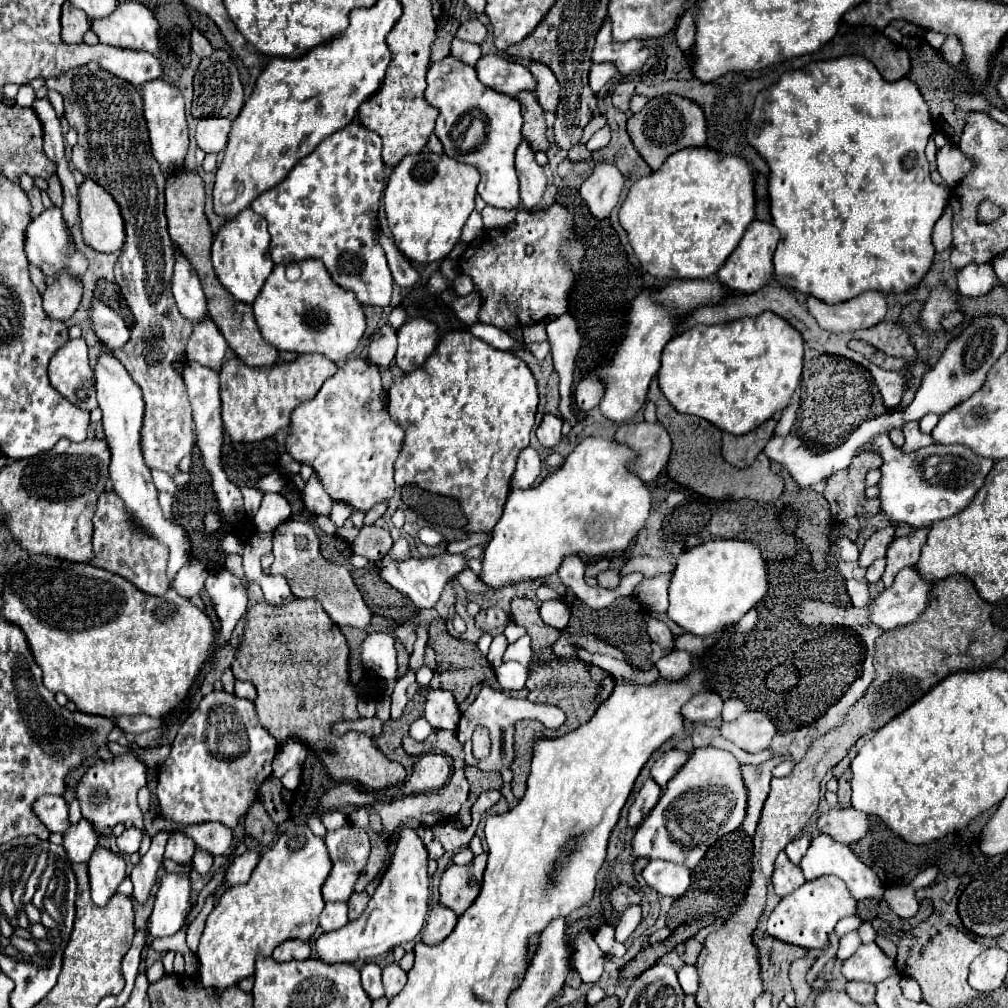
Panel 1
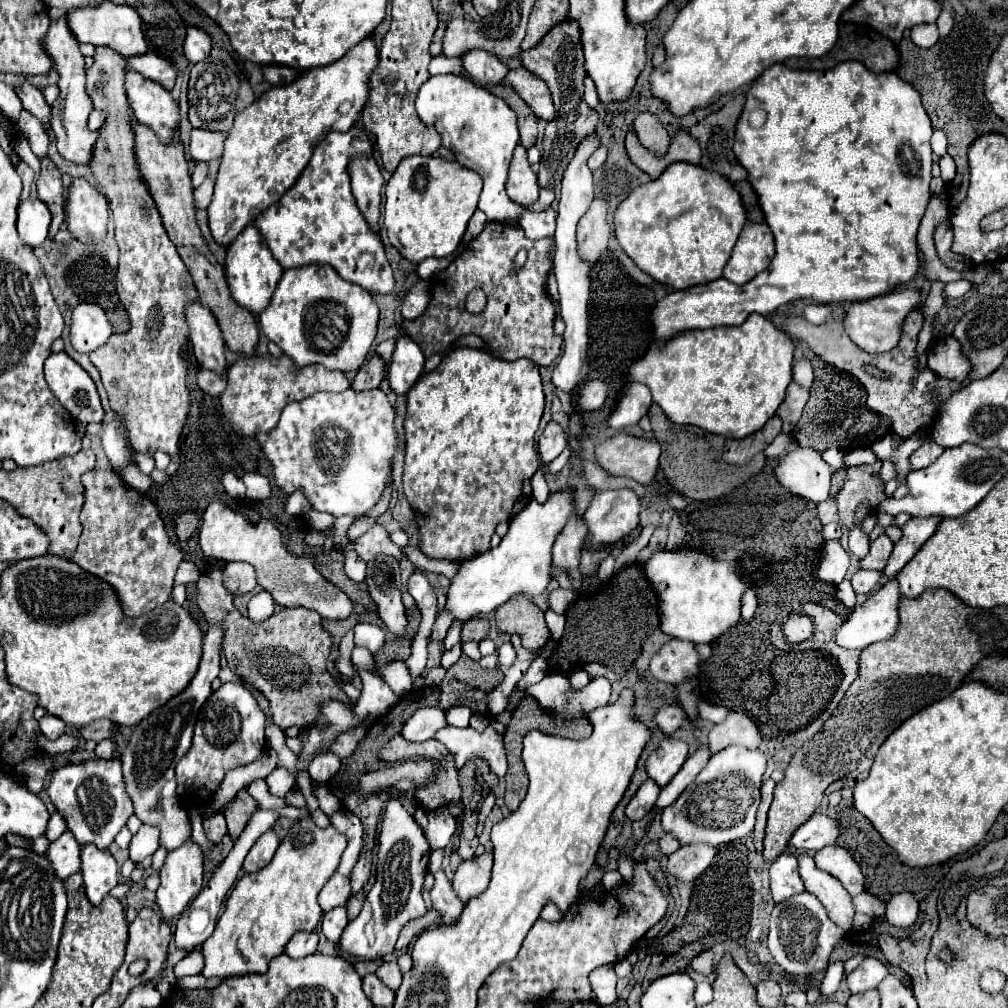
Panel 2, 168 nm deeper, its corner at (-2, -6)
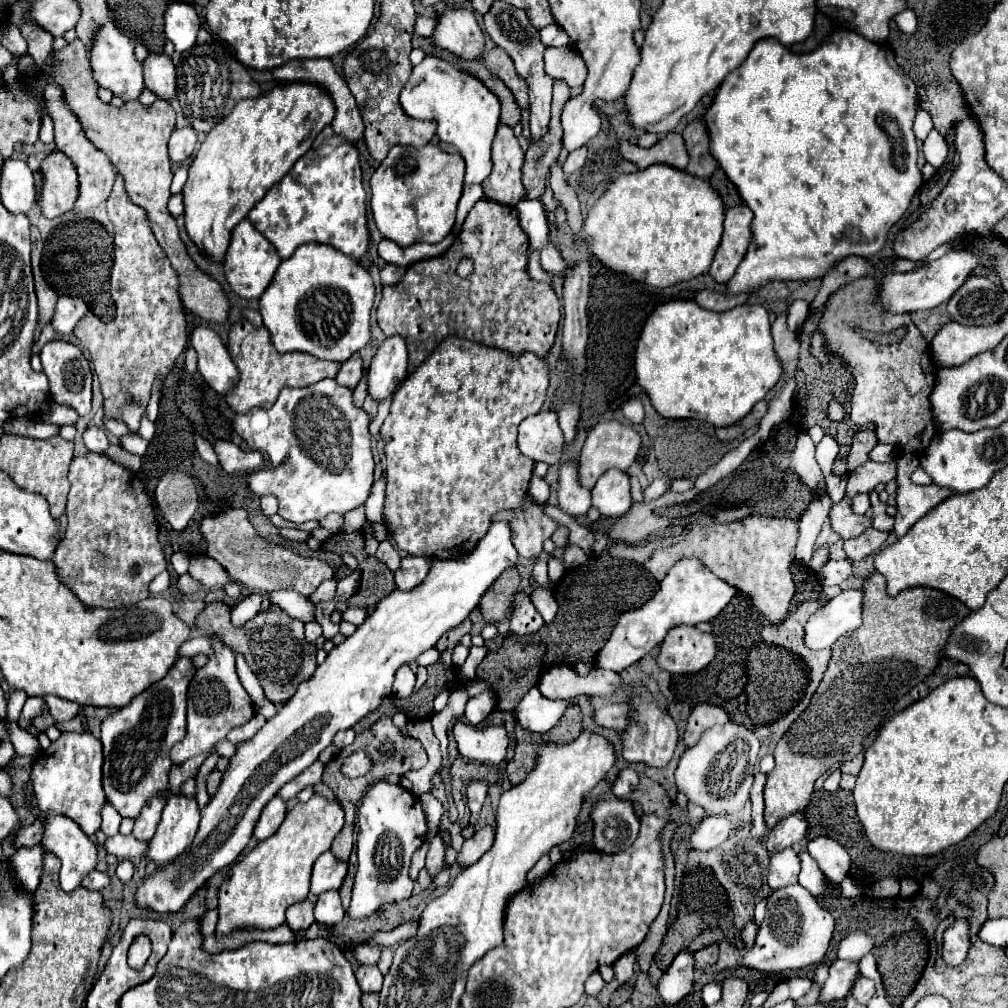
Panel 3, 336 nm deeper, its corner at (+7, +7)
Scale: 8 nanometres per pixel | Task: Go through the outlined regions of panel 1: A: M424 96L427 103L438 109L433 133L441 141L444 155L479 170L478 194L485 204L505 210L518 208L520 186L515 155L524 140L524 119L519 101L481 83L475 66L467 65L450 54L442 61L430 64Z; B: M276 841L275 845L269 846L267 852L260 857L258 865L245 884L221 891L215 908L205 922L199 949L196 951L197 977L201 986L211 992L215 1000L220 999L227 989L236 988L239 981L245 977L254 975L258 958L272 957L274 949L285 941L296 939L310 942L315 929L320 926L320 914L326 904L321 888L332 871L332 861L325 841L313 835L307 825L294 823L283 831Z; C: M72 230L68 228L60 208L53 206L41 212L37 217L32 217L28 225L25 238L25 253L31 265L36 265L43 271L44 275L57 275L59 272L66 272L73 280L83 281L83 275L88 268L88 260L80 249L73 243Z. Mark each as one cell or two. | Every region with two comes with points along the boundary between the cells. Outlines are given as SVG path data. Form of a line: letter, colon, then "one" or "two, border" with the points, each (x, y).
A: one
B: one
C: one

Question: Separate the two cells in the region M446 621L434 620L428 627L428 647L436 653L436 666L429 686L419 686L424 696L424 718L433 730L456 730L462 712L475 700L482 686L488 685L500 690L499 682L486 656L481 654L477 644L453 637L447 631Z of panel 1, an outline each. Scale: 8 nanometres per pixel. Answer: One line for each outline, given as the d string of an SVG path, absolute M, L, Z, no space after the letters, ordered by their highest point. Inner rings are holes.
M436 619L427 627L429 633L428 647L432 647L436 653L436 666L429 686L435 690L448 690L454 693L457 708L460 709L460 712L464 712L470 702L475 700L475 696L478 695L482 686L488 685L498 690L500 690L500 686L499 682L497 682L494 668L491 668L486 656L481 654L477 644L453 637L447 631L445 622L445 620Z
M419 686L424 696L424 718L433 730L456 730L462 712L457 708L454 693L448 690Z

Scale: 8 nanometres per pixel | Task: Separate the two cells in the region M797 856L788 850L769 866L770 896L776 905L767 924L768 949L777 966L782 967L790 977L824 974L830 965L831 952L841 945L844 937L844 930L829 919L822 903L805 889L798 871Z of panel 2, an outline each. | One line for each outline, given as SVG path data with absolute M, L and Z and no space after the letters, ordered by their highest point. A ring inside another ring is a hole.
M793 851L779 855L769 866L770 896L773 902L781 903L792 895L804 892L805 886L798 871L798 860Z
M807 890L776 903L770 913L767 930L770 955L790 977L824 974L830 965L831 952L841 945L844 937L844 930L829 919L822 903Z

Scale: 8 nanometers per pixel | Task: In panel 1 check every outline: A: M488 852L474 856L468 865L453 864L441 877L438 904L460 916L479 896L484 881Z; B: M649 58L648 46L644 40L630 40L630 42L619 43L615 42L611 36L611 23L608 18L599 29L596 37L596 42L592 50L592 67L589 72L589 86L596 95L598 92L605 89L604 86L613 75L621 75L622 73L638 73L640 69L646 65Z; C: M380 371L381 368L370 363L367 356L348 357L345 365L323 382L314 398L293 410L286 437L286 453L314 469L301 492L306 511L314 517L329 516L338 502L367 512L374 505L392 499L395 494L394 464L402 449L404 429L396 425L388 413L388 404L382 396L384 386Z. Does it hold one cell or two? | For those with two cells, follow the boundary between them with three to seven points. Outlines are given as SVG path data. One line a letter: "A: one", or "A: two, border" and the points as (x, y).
A: one
B: two, border (592, 62), (609, 61), (619, 74)
C: two, border (314, 471), (324, 490), (337, 502)

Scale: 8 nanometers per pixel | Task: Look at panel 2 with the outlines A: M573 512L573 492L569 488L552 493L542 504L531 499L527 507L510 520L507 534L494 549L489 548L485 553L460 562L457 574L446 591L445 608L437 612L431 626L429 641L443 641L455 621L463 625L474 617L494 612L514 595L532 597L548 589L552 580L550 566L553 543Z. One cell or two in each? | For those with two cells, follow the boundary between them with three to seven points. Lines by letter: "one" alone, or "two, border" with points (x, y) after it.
A: one

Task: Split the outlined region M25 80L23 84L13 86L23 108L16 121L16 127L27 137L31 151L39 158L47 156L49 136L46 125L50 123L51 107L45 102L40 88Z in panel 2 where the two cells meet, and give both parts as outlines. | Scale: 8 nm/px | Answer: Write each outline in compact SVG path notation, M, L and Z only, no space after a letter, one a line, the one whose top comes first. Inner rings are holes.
M26 79L23 84L13 86L13 90L17 93L17 98L20 99L23 108L34 115L40 124L47 125L51 119L51 107L45 102L40 88L29 82Z
M25 108L21 110L21 114L19 114L15 125L27 137L26 139L29 141L31 151L37 157L47 156L47 148L50 144L46 125L40 124L34 118L34 115L26 111Z

